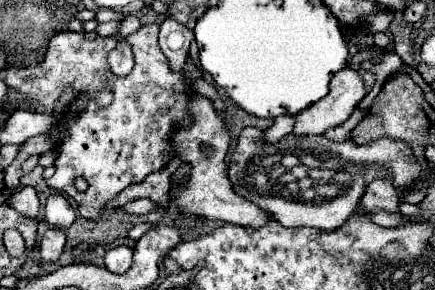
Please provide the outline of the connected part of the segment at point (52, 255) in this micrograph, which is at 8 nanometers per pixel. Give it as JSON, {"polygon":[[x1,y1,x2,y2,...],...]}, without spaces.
{"polygon":[[48,228,42,236,42,242,40,242,40,254,42,254,42,260,46,262,54,262,58,260,62,248,66,244,66,236,60,228]]}

